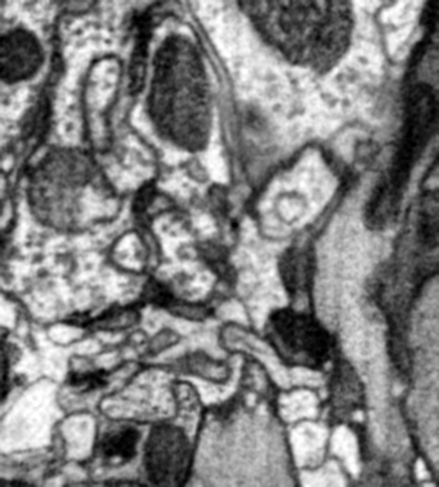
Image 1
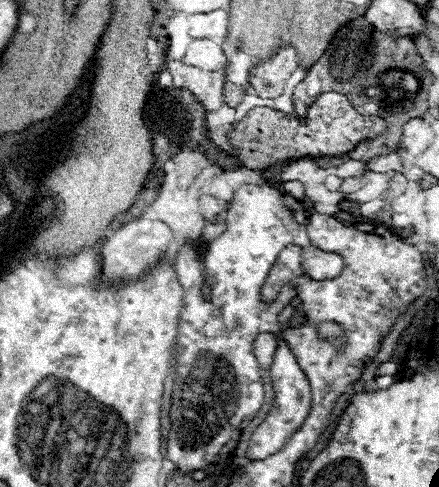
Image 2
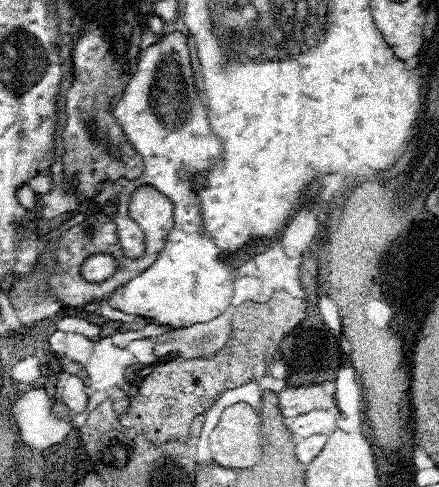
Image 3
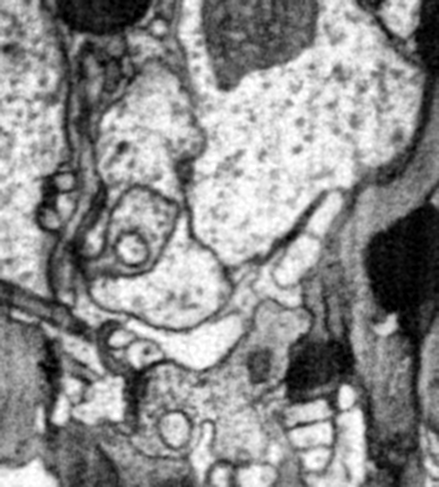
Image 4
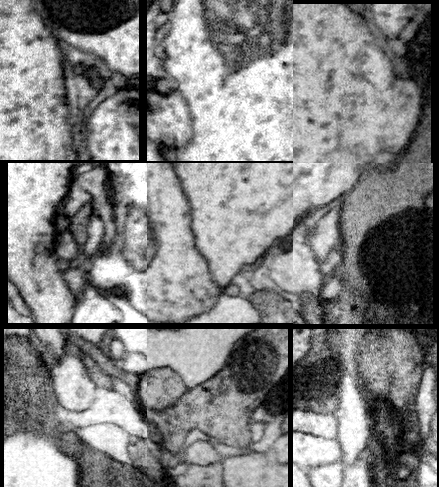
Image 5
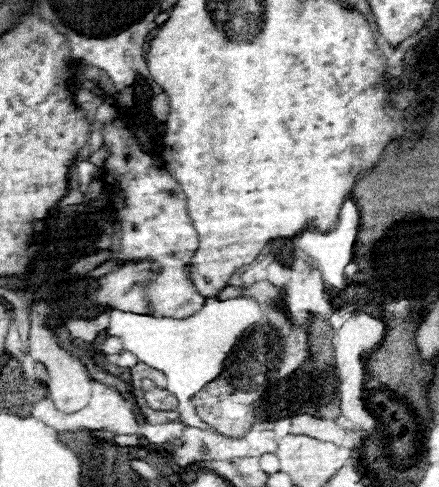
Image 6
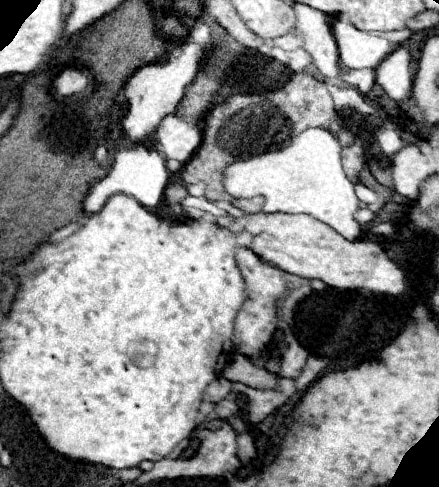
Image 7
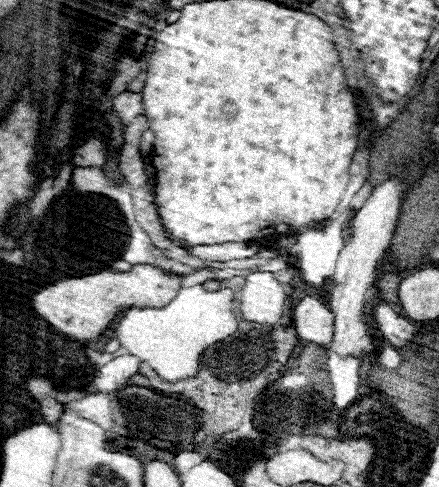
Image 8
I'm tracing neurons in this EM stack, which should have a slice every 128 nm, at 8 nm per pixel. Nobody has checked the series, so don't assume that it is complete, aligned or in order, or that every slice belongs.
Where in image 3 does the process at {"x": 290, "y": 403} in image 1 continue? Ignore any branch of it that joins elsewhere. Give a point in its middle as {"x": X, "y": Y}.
{"x": 313, "y": 424}

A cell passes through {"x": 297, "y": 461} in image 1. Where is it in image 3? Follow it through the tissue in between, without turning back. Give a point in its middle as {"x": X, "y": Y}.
{"x": 307, "y": 451}

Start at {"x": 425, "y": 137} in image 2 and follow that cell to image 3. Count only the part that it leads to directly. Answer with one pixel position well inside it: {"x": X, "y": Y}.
{"x": 74, "y": 393}

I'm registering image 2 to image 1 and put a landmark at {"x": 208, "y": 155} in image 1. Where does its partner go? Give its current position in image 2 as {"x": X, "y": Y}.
{"x": 198, "y": 330}

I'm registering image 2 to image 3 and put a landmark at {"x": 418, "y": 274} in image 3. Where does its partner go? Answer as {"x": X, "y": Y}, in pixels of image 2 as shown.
{"x": 46, "y": 142}

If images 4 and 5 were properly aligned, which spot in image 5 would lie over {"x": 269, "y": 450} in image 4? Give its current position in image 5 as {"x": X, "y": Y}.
{"x": 264, "y": 454}

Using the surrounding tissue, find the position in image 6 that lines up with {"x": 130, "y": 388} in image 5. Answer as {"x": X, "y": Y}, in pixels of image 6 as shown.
{"x": 127, "y": 384}

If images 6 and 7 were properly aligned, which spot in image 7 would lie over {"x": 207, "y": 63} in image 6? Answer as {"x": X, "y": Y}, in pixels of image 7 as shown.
{"x": 134, "y": 403}

